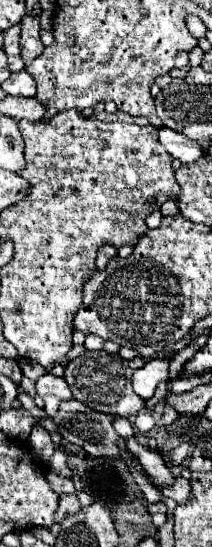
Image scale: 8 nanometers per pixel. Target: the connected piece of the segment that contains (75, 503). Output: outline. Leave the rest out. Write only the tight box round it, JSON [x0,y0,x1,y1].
[55,494,81,524]

